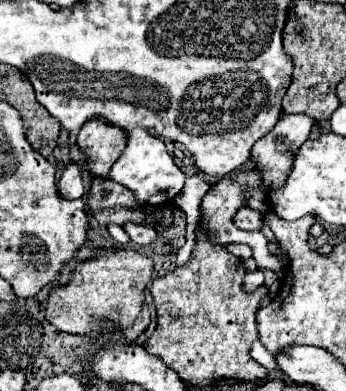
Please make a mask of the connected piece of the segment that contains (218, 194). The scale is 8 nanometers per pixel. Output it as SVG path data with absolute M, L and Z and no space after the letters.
M242 169L240 173L236 175L228 175L228 177L222 177L220 181L216 181L214 185L210 185L208 193L204 195L202 199L202 205L200 205L200 213L202 213L202 223L208 227L208 235L212 239L212 243L216 245L226 245L226 243L246 243L252 247L254 251L254 259L258 263L260 269L272 269L276 271L278 277L282 277L282 269L280 269L280 261L276 257L270 255L268 251L268 241L266 237L260 233L260 231L242 231L234 225L232 217L236 215L236 211L240 207L246 207L246 199L248 199L248 193L254 191L254 189L262 189L264 191L264 181L260 181L260 171L258 169Z

